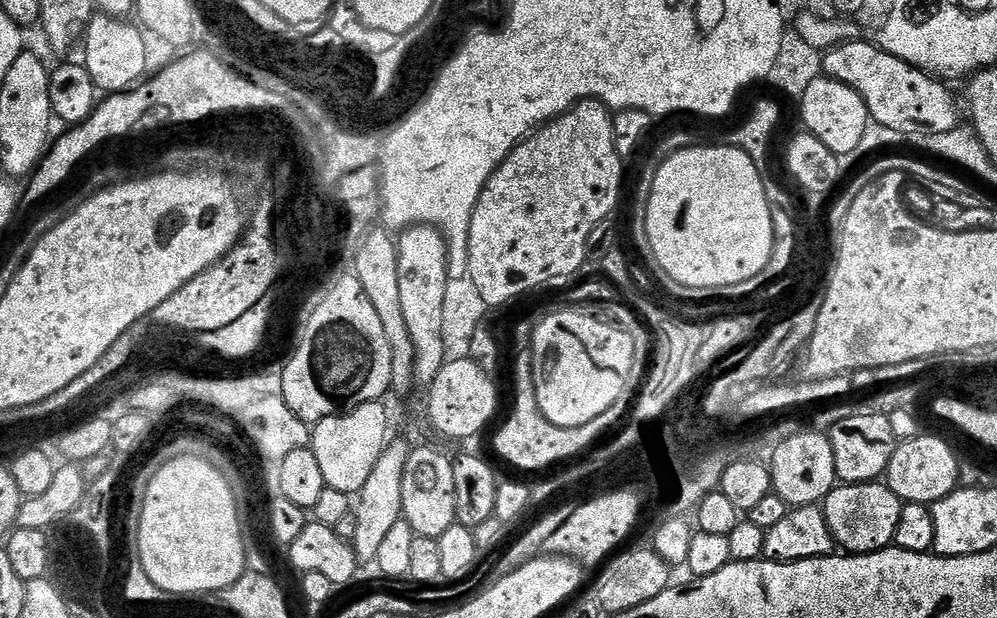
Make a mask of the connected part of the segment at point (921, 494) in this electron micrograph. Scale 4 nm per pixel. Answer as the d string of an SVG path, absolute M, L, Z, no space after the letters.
M913 435L911 440L897 443L890 458L886 483L905 504L927 504L931 506L938 498L946 498L961 483L962 460L940 436Z

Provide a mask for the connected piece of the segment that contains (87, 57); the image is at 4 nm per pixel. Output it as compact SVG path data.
M96 14L88 23L82 37L82 45L84 44L82 63L88 69L90 78L94 78L101 93L127 92L129 88L141 83L149 71L145 33L135 23L134 25L128 23L132 22L118 16Z

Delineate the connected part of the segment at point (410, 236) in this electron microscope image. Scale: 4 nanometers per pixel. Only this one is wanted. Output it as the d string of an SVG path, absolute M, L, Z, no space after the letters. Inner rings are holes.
M408 226L398 236L398 286L402 290L402 314L406 314L406 326L414 342L416 351L416 379L417 385L430 386L434 378L445 366L443 348L443 303L446 297L446 288L450 279L450 253L446 247L444 233L435 226Z

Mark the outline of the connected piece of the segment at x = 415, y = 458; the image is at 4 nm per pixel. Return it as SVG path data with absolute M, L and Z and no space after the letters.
M413 447L402 482L403 519L410 522L418 536L439 537L456 523L454 460L436 448Z

